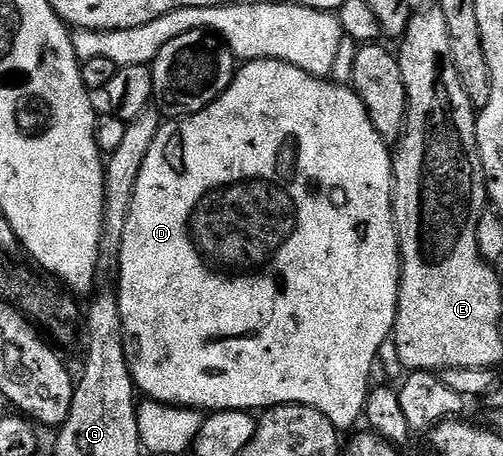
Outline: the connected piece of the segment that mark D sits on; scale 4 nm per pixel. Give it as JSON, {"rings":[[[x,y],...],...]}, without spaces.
{"rings":[[[251,60],[242,63],[233,73],[231,86],[211,102],[203,110],[190,116],[170,119],[162,123],[159,134],[155,134],[155,142],[151,142],[151,150],[147,150],[147,158],[143,161],[143,170],[139,170],[139,182],[135,182],[135,198],[131,202],[131,218],[127,218],[127,230],[123,230],[121,239],[121,255],[115,261],[117,272],[117,305],[121,315],[121,338],[125,343],[125,358],[129,363],[129,372],[133,375],[136,391],[142,397],[158,400],[161,404],[175,404],[179,408],[195,408],[214,412],[253,412],[268,410],[278,404],[302,404],[319,410],[339,430],[353,428],[362,423],[365,404],[371,391],[369,379],[373,376],[373,363],[381,352],[385,340],[390,339],[393,323],[397,317],[397,303],[401,289],[401,247],[397,237],[397,227],[393,217],[393,157],[390,145],[375,130],[359,94],[352,87],[338,84],[329,78],[312,76],[307,70],[299,70],[299,66],[291,66],[278,60]]]}

